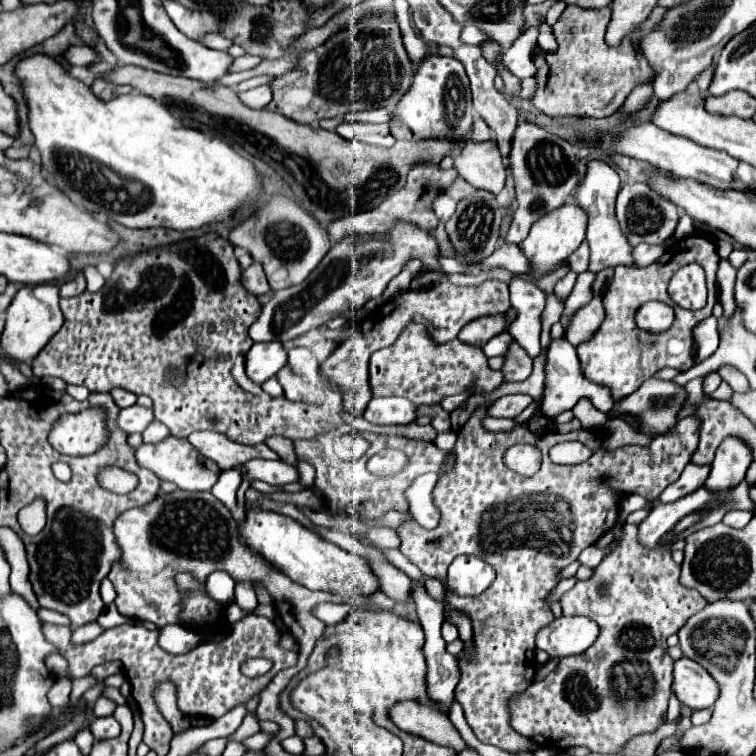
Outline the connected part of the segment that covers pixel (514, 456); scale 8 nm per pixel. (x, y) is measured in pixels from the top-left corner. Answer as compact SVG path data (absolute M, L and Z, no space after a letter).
M513 445L505 455L503 463L525 477L531 477L541 467L541 449L537 445Z

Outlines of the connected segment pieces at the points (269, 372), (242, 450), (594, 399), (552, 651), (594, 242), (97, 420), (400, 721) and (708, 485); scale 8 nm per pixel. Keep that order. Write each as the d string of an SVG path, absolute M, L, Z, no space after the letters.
M279 341L255 343L245 355L245 371L249 379L259 385L275 377L285 363L287 363L287 349Z
M195 431L187 439L191 445L201 449L206 458L215 461L221 470L243 465L251 459L279 459L279 455L273 449L269 449L265 443L255 447L241 445L215 431Z
M555 339L551 341L549 345L549 351L547 351L547 379L545 379L545 399L543 399L543 405L541 405L541 411L545 417L555 417L557 413L565 411L565 409L571 409L579 397L587 397L591 399L591 403L607 413L611 411L613 407L613 397L611 397L611 391L605 387L605 385L595 385L593 381L587 381L587 377L583 377L583 371L581 371L581 365L579 365L579 357L577 357L577 351L573 349L573 345L565 339Z
M559 617L551 625L543 627L537 633L537 647L547 651L549 657L567 657L567 655L579 655L587 651L599 637L599 625L591 621L589 617Z
M589 161L587 173L581 179L577 191L575 191L575 203L587 213L587 243L591 247L591 263L589 271L601 271L605 267L617 267L617 265L633 265L631 247L627 239L621 235L619 221L615 217L615 197L619 191L619 175L617 171L605 163L605 161Z
M89 409L75 415L63 415L51 435L49 443L65 455L89 455L95 453L107 441L105 415L101 409Z
M415 701L397 703L391 709L391 717L393 717L395 725L399 725L399 729L421 735L439 745L453 747L457 753L467 747L467 743L461 739L459 731L453 727L449 717L445 717L443 713L437 713L435 709L425 707L421 703L415 703Z
M727 437L715 453L711 473L703 487L711 493L735 489L735 485L739 485L745 479L745 471L751 461L751 449L747 449L747 445L741 439Z

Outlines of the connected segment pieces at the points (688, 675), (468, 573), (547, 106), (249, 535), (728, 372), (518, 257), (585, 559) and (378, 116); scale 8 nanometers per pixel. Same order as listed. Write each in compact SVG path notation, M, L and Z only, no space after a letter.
M687 657L675 661L673 691L691 709L713 707L713 701L719 697L717 681L697 661Z
M459 555L443 579L443 585L461 597L473 597L481 593L495 580L495 570L475 555Z
M569 5L565 15L555 23L553 33L557 37L559 49L555 53L545 53L541 49L535 51L533 61L537 65L537 93L531 103L551 115L551 117L609 117L613 115L625 101L625 97L633 91L635 85L649 83L653 85L655 71L651 69L647 57L641 51L643 35L655 31L657 21L663 19L667 7L655 7L647 19L647 23L639 29L645 33L631 33L619 47L607 47L605 29L611 19L611 9L583 9L577 5Z
M251 509L247 511L247 519L241 525L241 535L247 545L257 549L273 567L285 573L291 581L313 589L313 591L329 591L341 595L357 595L371 597L379 589L379 579L363 557L351 555L349 551L337 547L331 541L321 539L317 533L305 529L297 521L283 517L279 513Z
M721 367L719 369L719 373L721 373L721 377L731 385L731 389L733 392L739 391L739 393L747 393L751 387L747 385L747 377L743 377L743 373L739 373L737 369L733 369L733 367Z
M505 243L501 245L491 257L471 265L473 269L491 269L491 267L503 267L503 269L509 269L511 273L523 273L529 269L527 265L527 259L525 255L519 251L518 245L515 243Z
M591 545L591 547L587 547L587 549L579 555L579 559L577 559L577 561L579 561L581 565L585 565L585 567L591 567L591 569L593 569L609 549L611 549L611 545L609 545L607 549L597 549L595 545Z
M371 109L371 111L363 111L363 113L351 113L345 115L345 121L365 121L365 123L381 123L387 121L389 113L385 109Z

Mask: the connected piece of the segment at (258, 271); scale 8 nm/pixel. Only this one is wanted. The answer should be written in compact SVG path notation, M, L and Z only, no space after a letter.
M253 263L251 267L247 267L243 271L241 279L243 279L243 287L253 295L263 295L263 293L271 291L271 287L269 287L269 283L265 279L265 271L263 271L263 267L259 263Z

